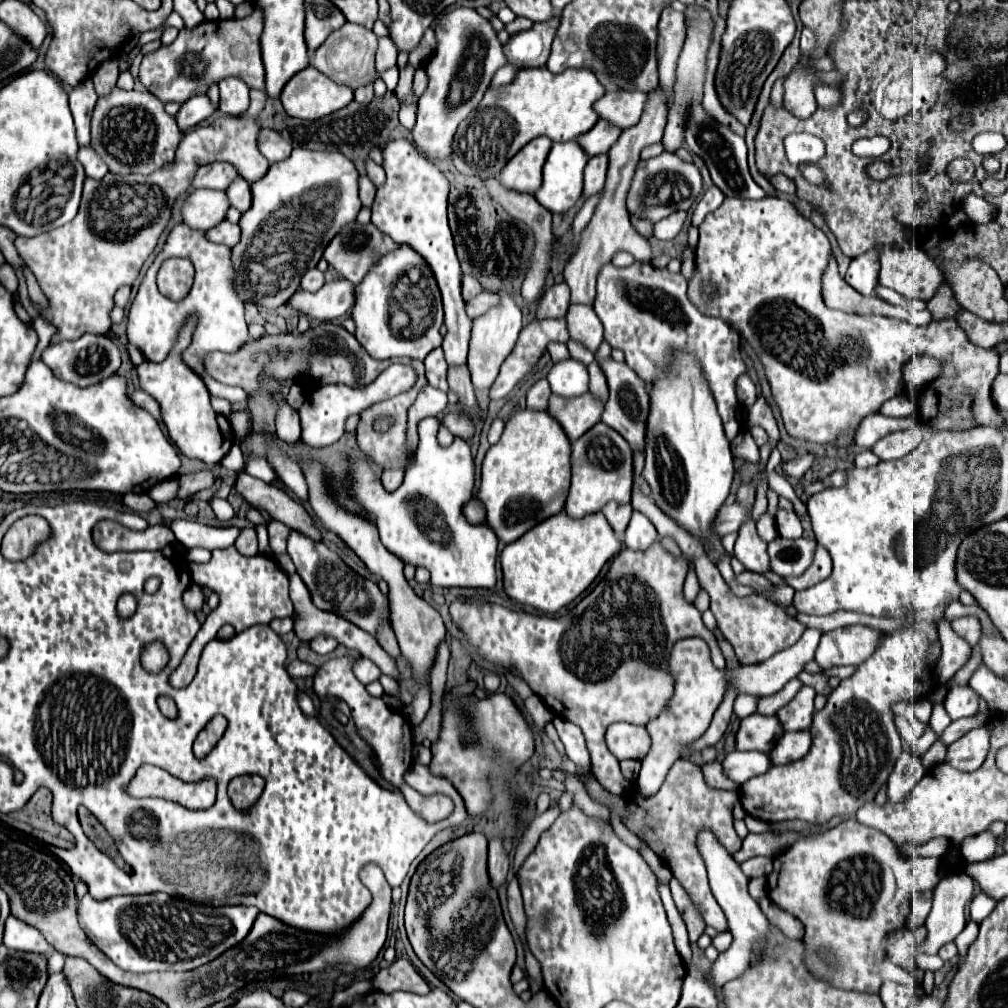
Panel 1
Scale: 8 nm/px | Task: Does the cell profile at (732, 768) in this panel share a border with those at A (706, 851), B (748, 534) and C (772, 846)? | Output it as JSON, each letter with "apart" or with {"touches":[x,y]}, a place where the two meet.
{"A":"apart","B":"apart","C":"apart"}

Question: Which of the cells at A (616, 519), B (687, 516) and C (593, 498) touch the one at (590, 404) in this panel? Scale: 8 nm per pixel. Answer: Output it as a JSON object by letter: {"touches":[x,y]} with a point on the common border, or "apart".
{"A":"apart","B":"apart","C":{"touches":[586,430]}}

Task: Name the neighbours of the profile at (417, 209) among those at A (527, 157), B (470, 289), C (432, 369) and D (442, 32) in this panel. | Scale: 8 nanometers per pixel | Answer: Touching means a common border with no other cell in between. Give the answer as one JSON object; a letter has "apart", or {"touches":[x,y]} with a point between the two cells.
{"A":"apart","B":{"touches":[460,289]},"C":{"touches":[444,356]},"D":{"touches":[421,153]}}

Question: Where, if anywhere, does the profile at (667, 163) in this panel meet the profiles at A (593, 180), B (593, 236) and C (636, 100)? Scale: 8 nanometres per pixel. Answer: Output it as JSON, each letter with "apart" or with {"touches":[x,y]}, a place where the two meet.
{"A":"apart","B":{"touches":[629,189]},"C":"apart"}

